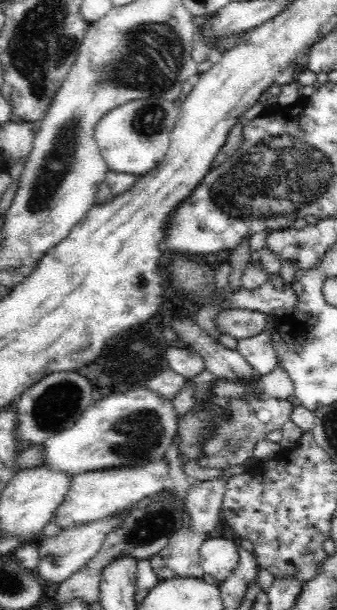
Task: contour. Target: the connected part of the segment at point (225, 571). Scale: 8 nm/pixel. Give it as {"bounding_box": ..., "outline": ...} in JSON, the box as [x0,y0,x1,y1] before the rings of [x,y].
{"bounding_box":[200,535,238,582],"outline":[[[225,535],[205,540],[200,547],[201,569],[224,582],[237,569],[238,548],[238,543]]]}

